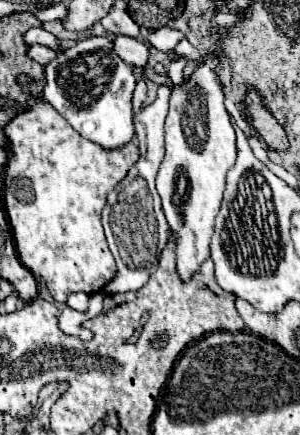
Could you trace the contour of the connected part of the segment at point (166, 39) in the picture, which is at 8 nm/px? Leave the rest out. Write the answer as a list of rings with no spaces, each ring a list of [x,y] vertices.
[[[159,28],[155,32],[141,32],[145,42],[151,44],[157,50],[173,50],[177,46],[177,42],[185,38],[183,32],[179,30],[171,30],[171,28]]]

